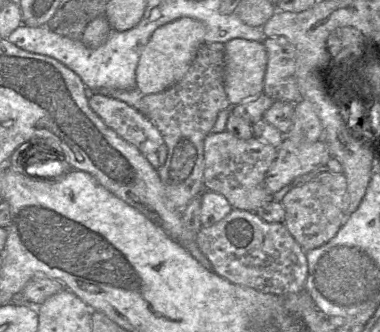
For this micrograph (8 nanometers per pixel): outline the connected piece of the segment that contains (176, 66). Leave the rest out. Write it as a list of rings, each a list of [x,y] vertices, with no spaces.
[[[183,17],[154,31],[143,49],[136,68],[136,88],[140,95],[162,92],[179,82],[187,73],[198,48],[205,43],[206,26],[203,22]]]

